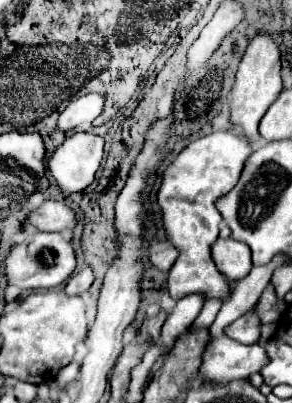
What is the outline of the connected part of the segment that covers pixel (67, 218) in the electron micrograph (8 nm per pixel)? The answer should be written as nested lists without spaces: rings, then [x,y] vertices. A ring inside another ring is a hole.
[[[47,200],[43,206],[29,212],[27,222],[43,232],[71,232],[75,226],[75,214],[67,204]]]

